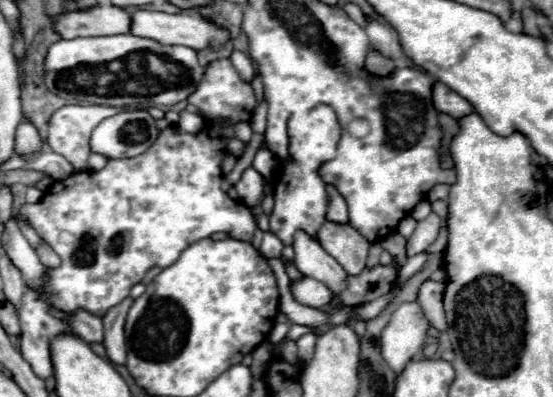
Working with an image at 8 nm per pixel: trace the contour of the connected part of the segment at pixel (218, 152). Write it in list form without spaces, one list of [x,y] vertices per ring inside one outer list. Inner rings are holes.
[[[229,58],[213,60],[207,64],[203,80],[197,84],[195,92],[187,98],[189,104],[197,106],[205,126],[195,132],[179,132],[177,126],[169,126],[159,132],[157,140],[151,144],[147,152],[135,158],[121,158],[109,160],[107,166],[99,172],[85,170],[75,172],[65,180],[55,182],[47,192],[45,198],[37,204],[23,204],[17,212],[27,220],[27,224],[45,240],[59,256],[61,266],[49,270],[49,292],[51,300],[39,300],[39,292],[25,292],[25,300],[21,302],[19,322],[21,322],[21,354],[31,364],[33,372],[47,380],[53,372],[51,354],[49,354],[49,340],[61,332],[71,330],[65,320],[57,320],[49,314],[49,304],[71,312],[77,308],[85,308],[95,316],[105,316],[105,312],[125,300],[133,284],[141,282],[149,268],[153,266],[169,266],[177,256],[191,246],[193,242],[207,238],[215,232],[225,232],[229,238],[239,242],[251,242],[257,230],[251,210],[243,202],[231,200],[221,190],[221,162],[229,154],[227,144],[235,138],[235,124],[249,122],[255,108],[257,98],[249,82],[245,82],[239,72],[233,68]]]

